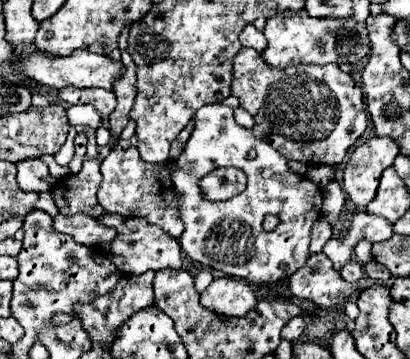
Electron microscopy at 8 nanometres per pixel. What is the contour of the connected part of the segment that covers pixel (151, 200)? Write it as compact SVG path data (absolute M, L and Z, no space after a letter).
M115 146L111 154L103 160L101 174L103 174L103 182L97 192L97 198L99 204L105 208L105 212L119 214L125 218L135 218L135 216L145 218L149 224L163 228L175 238L183 234L183 220L179 210L181 196L173 188L169 162L149 164L139 156L139 150L135 146L129 148Z

